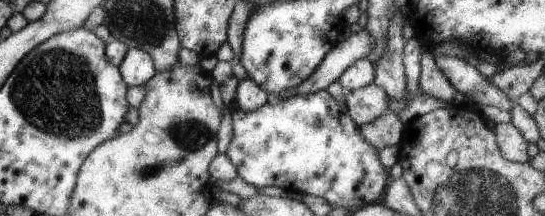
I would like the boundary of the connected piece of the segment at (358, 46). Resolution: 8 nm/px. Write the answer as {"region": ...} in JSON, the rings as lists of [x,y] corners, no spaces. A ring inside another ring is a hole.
{"region":[[[366,28],[351,33],[344,40],[336,42],[315,67],[299,84],[272,95],[268,103],[276,103],[297,94],[307,94],[324,90],[353,61],[364,58],[373,48],[373,41]]]}

